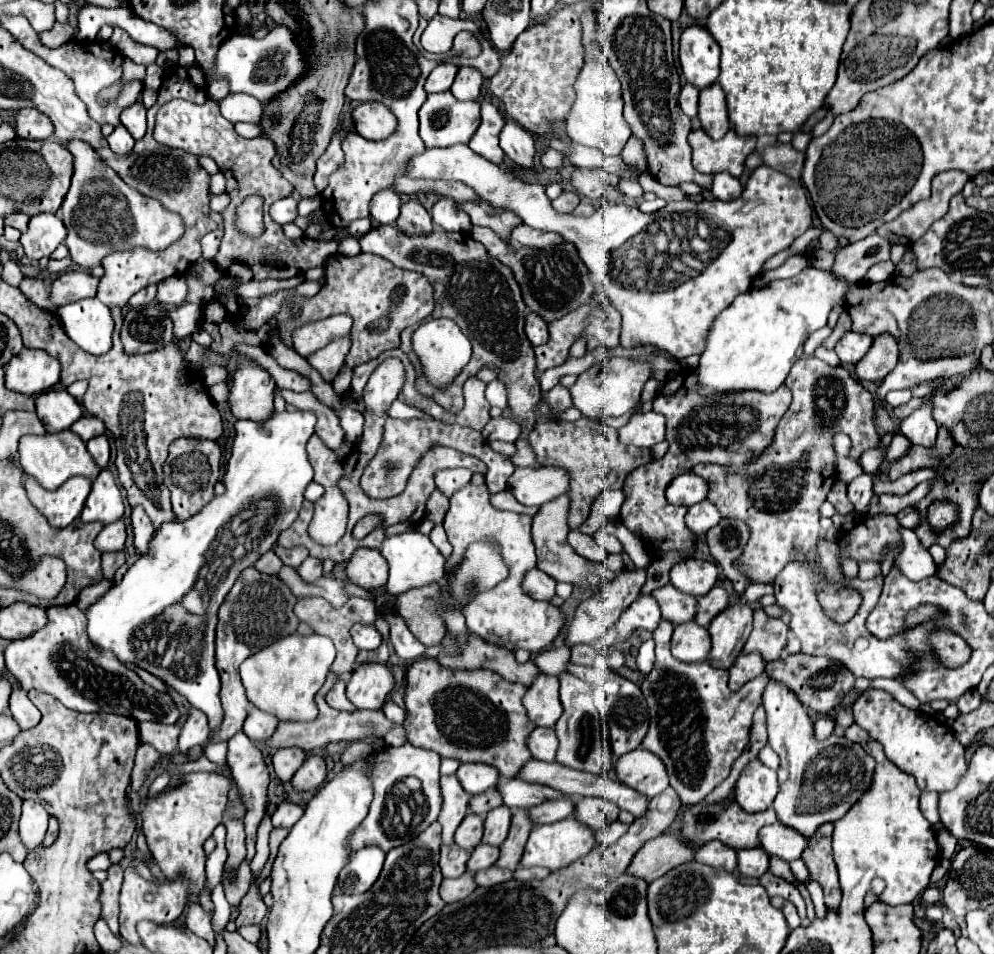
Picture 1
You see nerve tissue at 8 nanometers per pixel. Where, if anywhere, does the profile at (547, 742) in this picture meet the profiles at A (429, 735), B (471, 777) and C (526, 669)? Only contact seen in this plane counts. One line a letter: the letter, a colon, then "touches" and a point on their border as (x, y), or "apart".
A: touches (527, 744)
B: apart
C: apart

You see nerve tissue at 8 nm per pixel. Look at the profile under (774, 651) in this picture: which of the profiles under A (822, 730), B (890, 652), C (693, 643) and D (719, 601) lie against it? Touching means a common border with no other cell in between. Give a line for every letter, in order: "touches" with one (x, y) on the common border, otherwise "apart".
A: apart
B: touches (788, 626)
C: apart
D: apart

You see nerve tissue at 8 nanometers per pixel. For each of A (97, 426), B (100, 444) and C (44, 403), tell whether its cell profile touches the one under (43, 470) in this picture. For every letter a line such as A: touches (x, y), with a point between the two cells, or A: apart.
A: touches (77, 435)
B: touches (91, 457)
C: touches (58, 431)

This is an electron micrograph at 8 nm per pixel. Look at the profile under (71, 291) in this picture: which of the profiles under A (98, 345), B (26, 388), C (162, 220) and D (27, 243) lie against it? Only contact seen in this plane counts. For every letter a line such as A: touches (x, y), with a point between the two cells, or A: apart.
A: touches (77, 300)
B: apart
C: touches (81, 268)
D: apart

